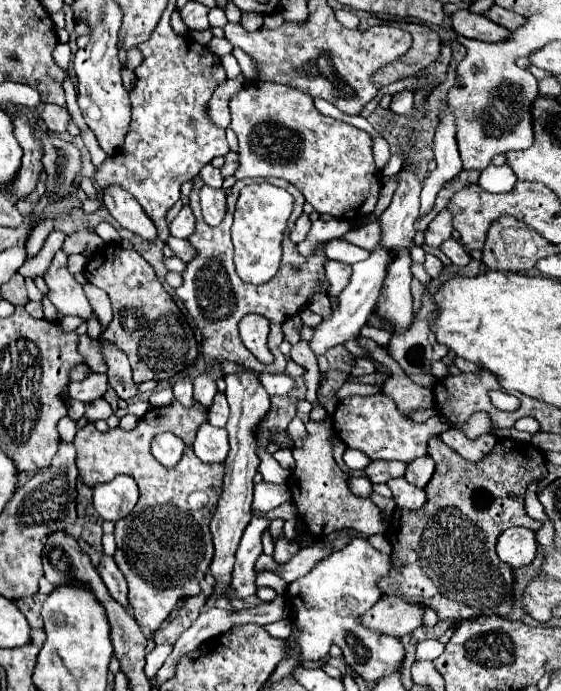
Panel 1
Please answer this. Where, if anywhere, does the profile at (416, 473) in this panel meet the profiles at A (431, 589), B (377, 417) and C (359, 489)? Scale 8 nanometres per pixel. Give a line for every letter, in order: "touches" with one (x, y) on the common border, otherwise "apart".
A: touches (434, 469)
B: touches (417, 458)
C: apart

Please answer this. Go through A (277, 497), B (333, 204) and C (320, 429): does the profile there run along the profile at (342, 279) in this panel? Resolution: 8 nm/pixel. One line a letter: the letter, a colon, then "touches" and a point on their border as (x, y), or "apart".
A: apart
B: apart
C: apart

